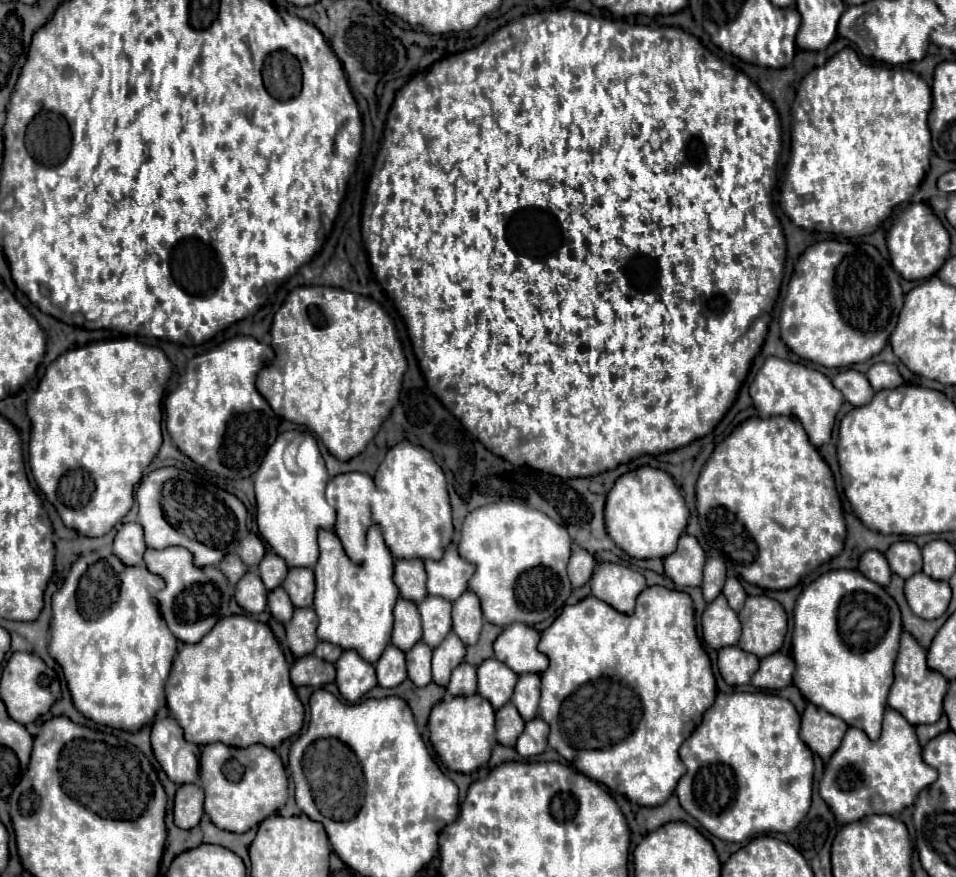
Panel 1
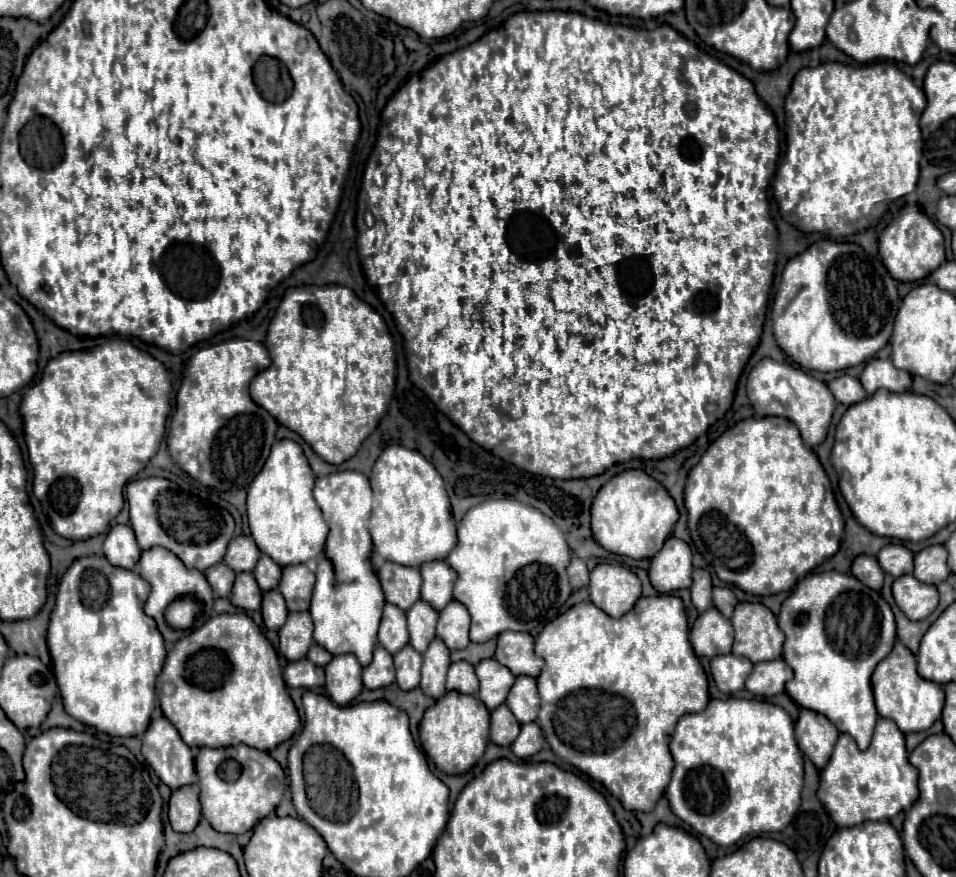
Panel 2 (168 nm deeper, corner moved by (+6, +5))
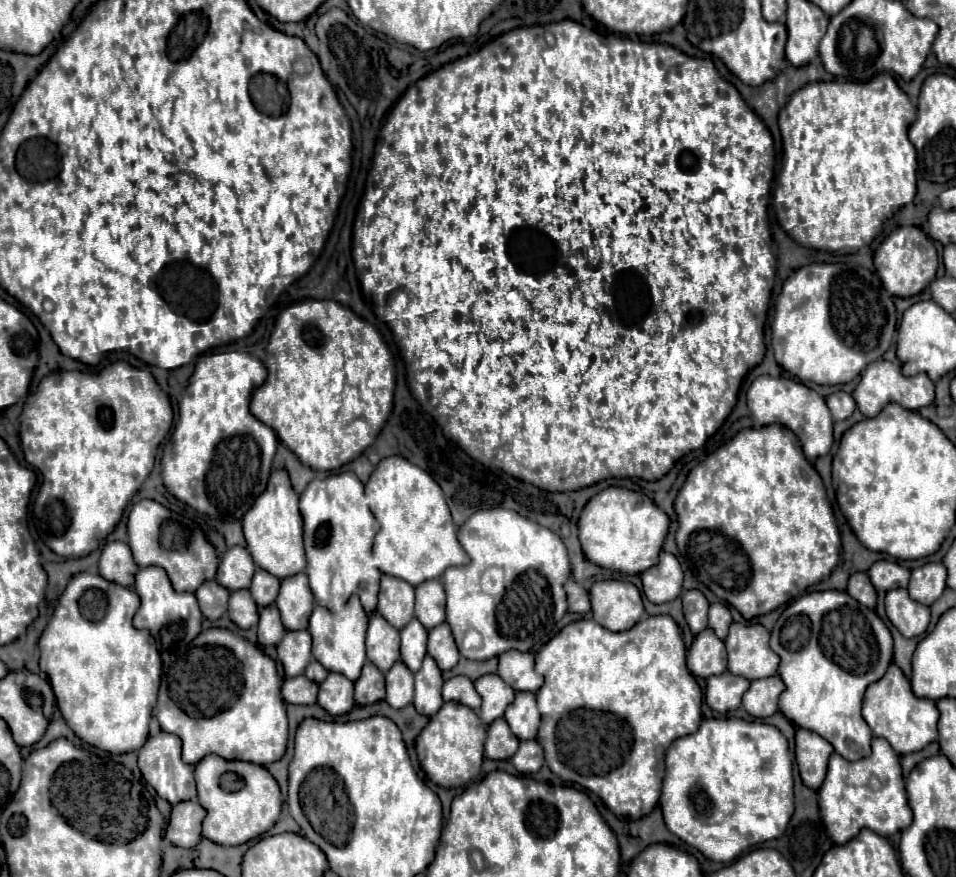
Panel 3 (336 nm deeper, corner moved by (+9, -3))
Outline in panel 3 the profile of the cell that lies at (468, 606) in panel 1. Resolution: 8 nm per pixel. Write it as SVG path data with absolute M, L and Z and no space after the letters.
M442 622L440 626L430 630L428 654L438 662L440 670L448 670L448 668L454 668L458 664L460 652L458 652L456 640L452 636L448 622Z

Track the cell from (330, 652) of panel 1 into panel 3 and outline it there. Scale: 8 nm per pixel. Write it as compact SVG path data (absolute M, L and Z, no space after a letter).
M312 660L312 662L306 666L306 672L304 672L306 678L310 678L310 680L314 680L314 682L318 682L318 684L326 678L326 674L328 674L328 670L326 670L318 660Z

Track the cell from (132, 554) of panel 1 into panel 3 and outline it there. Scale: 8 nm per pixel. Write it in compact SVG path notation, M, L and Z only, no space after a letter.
M114 540L102 548L100 556L100 574L110 582L118 582L120 586L132 586L134 574L138 566L132 560L130 546L126 542Z

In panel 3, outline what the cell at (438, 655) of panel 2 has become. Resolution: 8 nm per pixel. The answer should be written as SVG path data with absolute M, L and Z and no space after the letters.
M432 656L424 658L422 668L416 672L416 692L414 692L414 706L420 714L432 716L444 704L442 700L442 672Z

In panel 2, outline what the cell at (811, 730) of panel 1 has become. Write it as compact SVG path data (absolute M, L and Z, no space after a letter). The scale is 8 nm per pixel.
M801 710L795 724L795 738L801 752L809 756L817 770L821 770L825 762L829 762L829 754L839 738L839 730L823 714Z

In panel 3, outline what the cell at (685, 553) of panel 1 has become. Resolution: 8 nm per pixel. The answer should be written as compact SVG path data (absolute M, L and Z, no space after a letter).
M660 552L658 564L642 572L642 590L646 598L654 604L664 604L680 596L684 582L684 572L680 562L670 552Z

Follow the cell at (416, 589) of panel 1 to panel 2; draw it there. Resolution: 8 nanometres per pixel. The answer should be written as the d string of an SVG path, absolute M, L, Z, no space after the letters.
M383 562L377 570L385 600L401 610L409 610L419 600L421 574L417 568L397 566L393 562Z

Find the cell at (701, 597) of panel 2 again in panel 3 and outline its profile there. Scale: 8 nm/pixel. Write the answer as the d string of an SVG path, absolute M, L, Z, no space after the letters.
M686 590L682 594L682 602L684 602L686 622L692 630L692 634L698 634L700 630L706 628L706 616L708 616L710 604L700 590Z

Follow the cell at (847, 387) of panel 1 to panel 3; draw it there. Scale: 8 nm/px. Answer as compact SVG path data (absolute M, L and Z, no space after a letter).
M842 390L830 394L830 396L826 398L826 404L828 404L828 408L830 408L834 420L844 420L844 418L852 416L852 412L856 410L854 398L852 398L850 394L842 392Z

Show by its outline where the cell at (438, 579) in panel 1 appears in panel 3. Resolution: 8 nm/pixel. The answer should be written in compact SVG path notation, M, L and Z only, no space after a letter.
M426 580L416 586L416 618L430 630L444 622L446 590L440 580Z

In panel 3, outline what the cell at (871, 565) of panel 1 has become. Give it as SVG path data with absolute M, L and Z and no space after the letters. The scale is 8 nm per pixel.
M854 572L848 580L846 592L854 594L854 598L858 598L858 602L862 602L864 606L870 606L870 608L876 606L876 590L866 572Z

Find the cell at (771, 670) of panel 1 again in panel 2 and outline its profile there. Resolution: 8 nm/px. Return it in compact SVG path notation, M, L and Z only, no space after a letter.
M783 658L759 662L753 666L753 672L749 674L745 688L753 696L771 698L775 694L781 694L785 690L785 682L793 678L793 670L785 664Z

